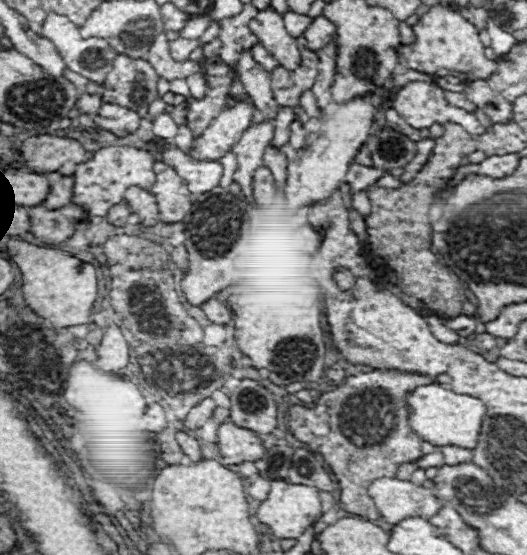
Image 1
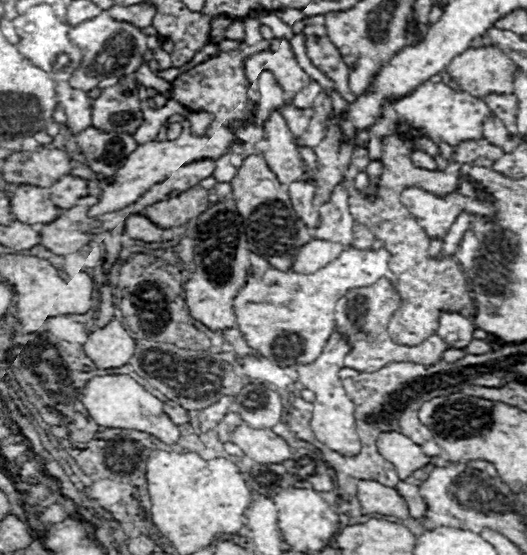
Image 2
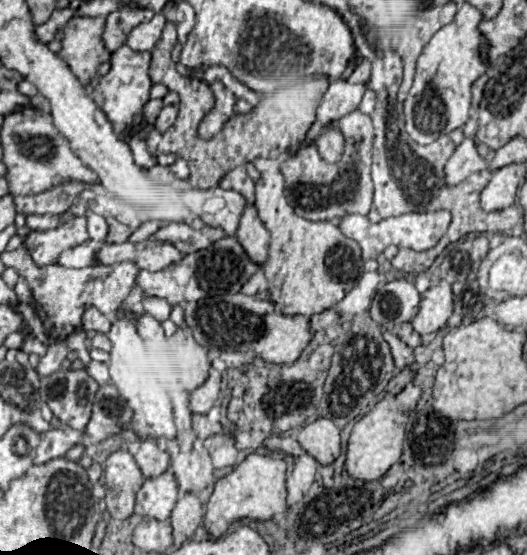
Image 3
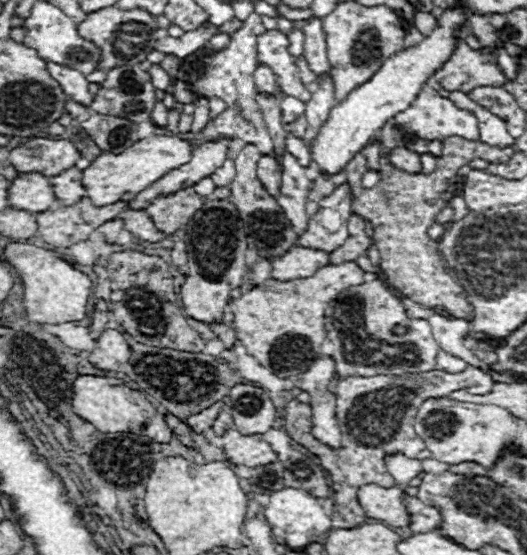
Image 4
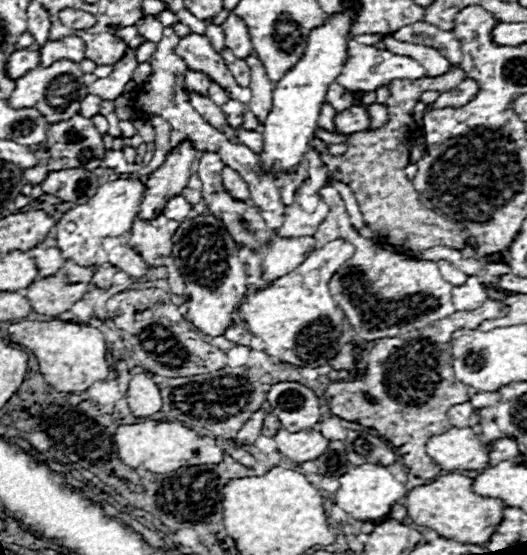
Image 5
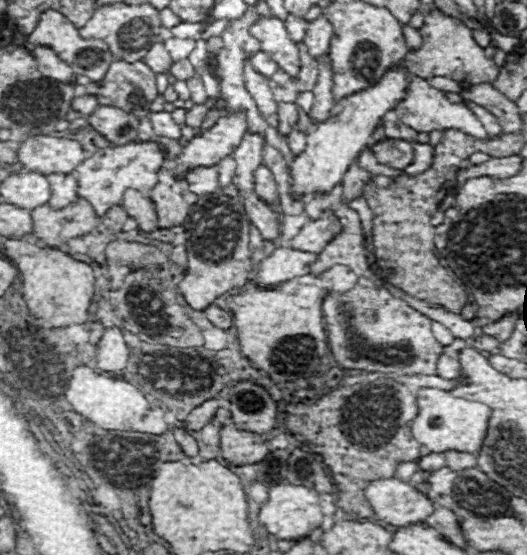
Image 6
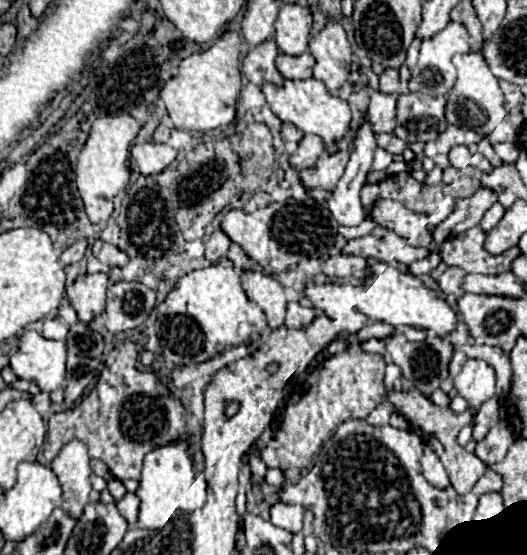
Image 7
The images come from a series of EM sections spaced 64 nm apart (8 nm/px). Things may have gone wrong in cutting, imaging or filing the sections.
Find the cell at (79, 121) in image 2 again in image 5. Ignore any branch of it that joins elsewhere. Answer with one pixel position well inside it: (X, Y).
(7, 149)

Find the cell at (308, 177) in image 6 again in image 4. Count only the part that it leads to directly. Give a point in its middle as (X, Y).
(352, 124)

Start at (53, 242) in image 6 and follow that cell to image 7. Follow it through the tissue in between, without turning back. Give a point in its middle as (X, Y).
(260, 64)

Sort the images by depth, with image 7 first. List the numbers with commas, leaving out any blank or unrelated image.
7, 1, 6, 5, 4, 3, 2

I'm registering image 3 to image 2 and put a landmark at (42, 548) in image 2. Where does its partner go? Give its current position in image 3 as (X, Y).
(515, 532)

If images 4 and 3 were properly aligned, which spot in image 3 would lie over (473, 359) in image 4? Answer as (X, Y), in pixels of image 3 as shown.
(367, 78)

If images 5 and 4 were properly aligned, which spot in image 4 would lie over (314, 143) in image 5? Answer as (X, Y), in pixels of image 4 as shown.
(355, 167)

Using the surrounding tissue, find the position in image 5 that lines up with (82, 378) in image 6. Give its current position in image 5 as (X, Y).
(124, 431)

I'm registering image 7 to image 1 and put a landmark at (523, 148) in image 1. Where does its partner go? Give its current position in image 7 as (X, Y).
(454, 492)

